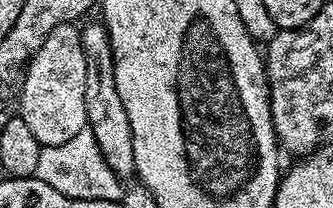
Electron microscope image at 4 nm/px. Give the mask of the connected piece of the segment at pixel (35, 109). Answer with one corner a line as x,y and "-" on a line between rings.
75,22
50,29
42,49
34,53
20,94
19,118
30,125
41,147
62,145
74,133
88,126
86,121
86,53
82,49
81,28

